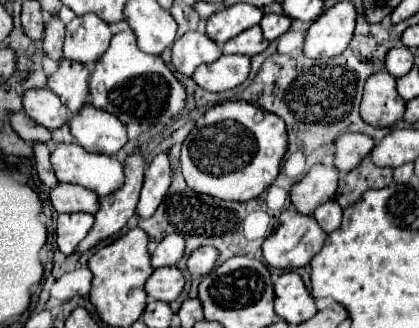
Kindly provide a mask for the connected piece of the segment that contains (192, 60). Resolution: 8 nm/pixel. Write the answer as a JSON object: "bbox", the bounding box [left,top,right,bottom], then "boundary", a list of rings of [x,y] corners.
{"bbox":[173,31,221,77],"boundary":[[[189,31],[173,43],[173,65],[179,73],[191,77],[193,71],[203,63],[213,63],[221,57],[219,47],[207,37],[207,33]]]}

